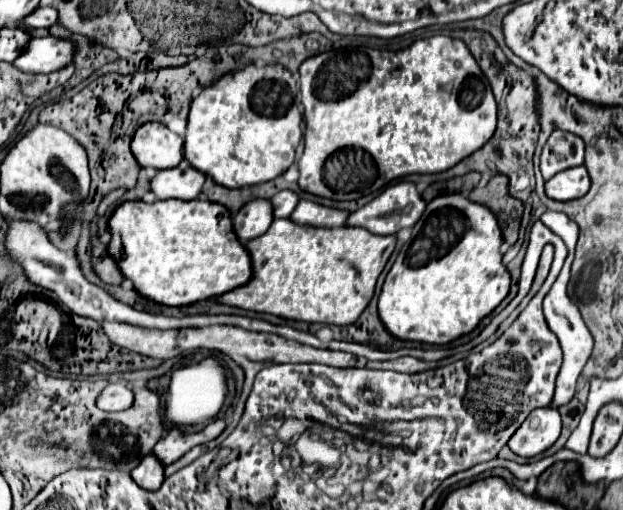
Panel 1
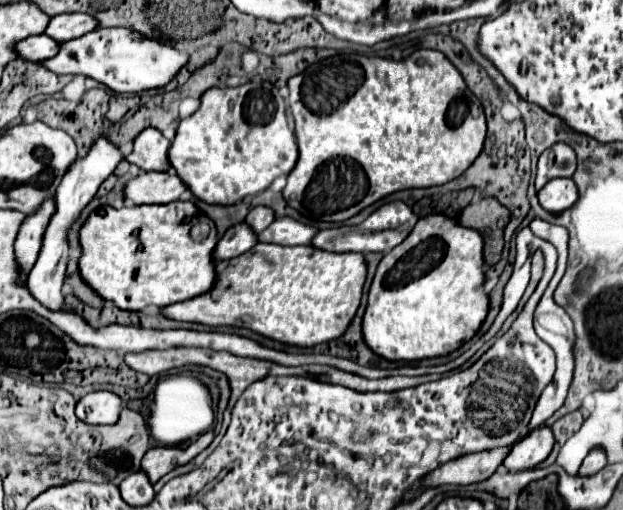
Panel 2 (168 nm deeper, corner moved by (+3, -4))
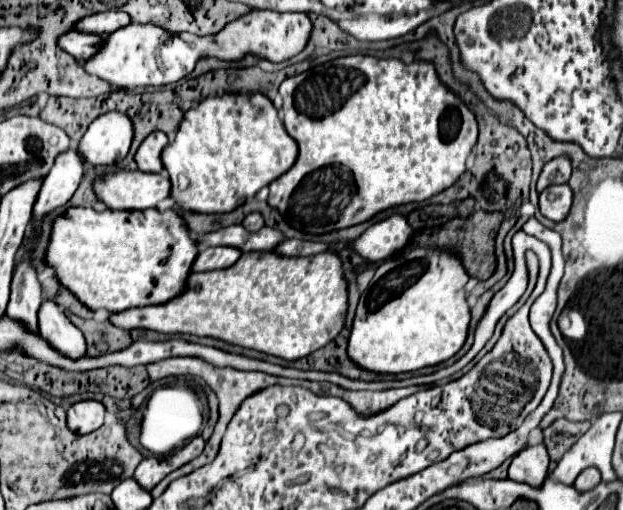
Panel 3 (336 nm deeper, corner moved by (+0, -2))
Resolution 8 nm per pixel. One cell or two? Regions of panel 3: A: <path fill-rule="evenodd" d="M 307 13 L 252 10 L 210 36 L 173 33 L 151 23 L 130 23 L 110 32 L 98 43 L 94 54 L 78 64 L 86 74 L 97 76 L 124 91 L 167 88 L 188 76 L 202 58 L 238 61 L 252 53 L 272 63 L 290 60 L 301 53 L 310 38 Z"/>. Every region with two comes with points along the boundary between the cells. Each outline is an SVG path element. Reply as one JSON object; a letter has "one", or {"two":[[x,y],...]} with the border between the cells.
{"A":"one"}

